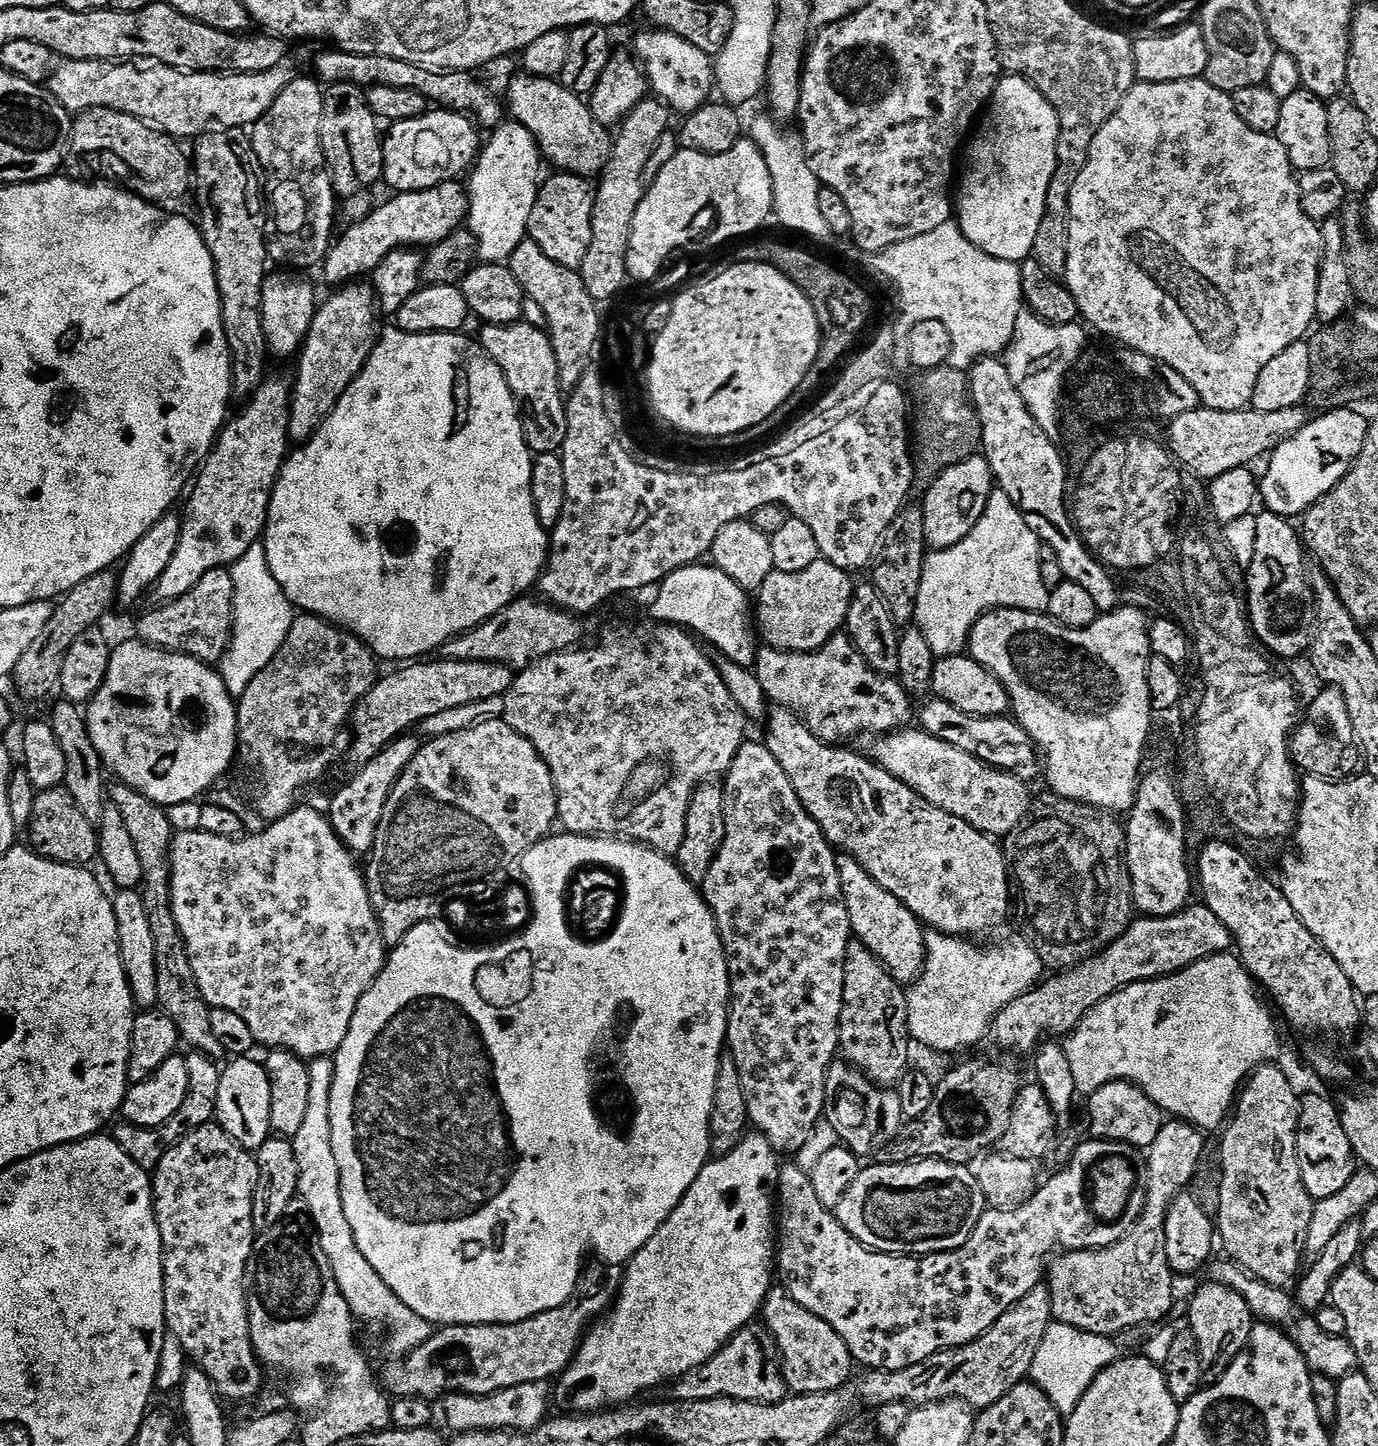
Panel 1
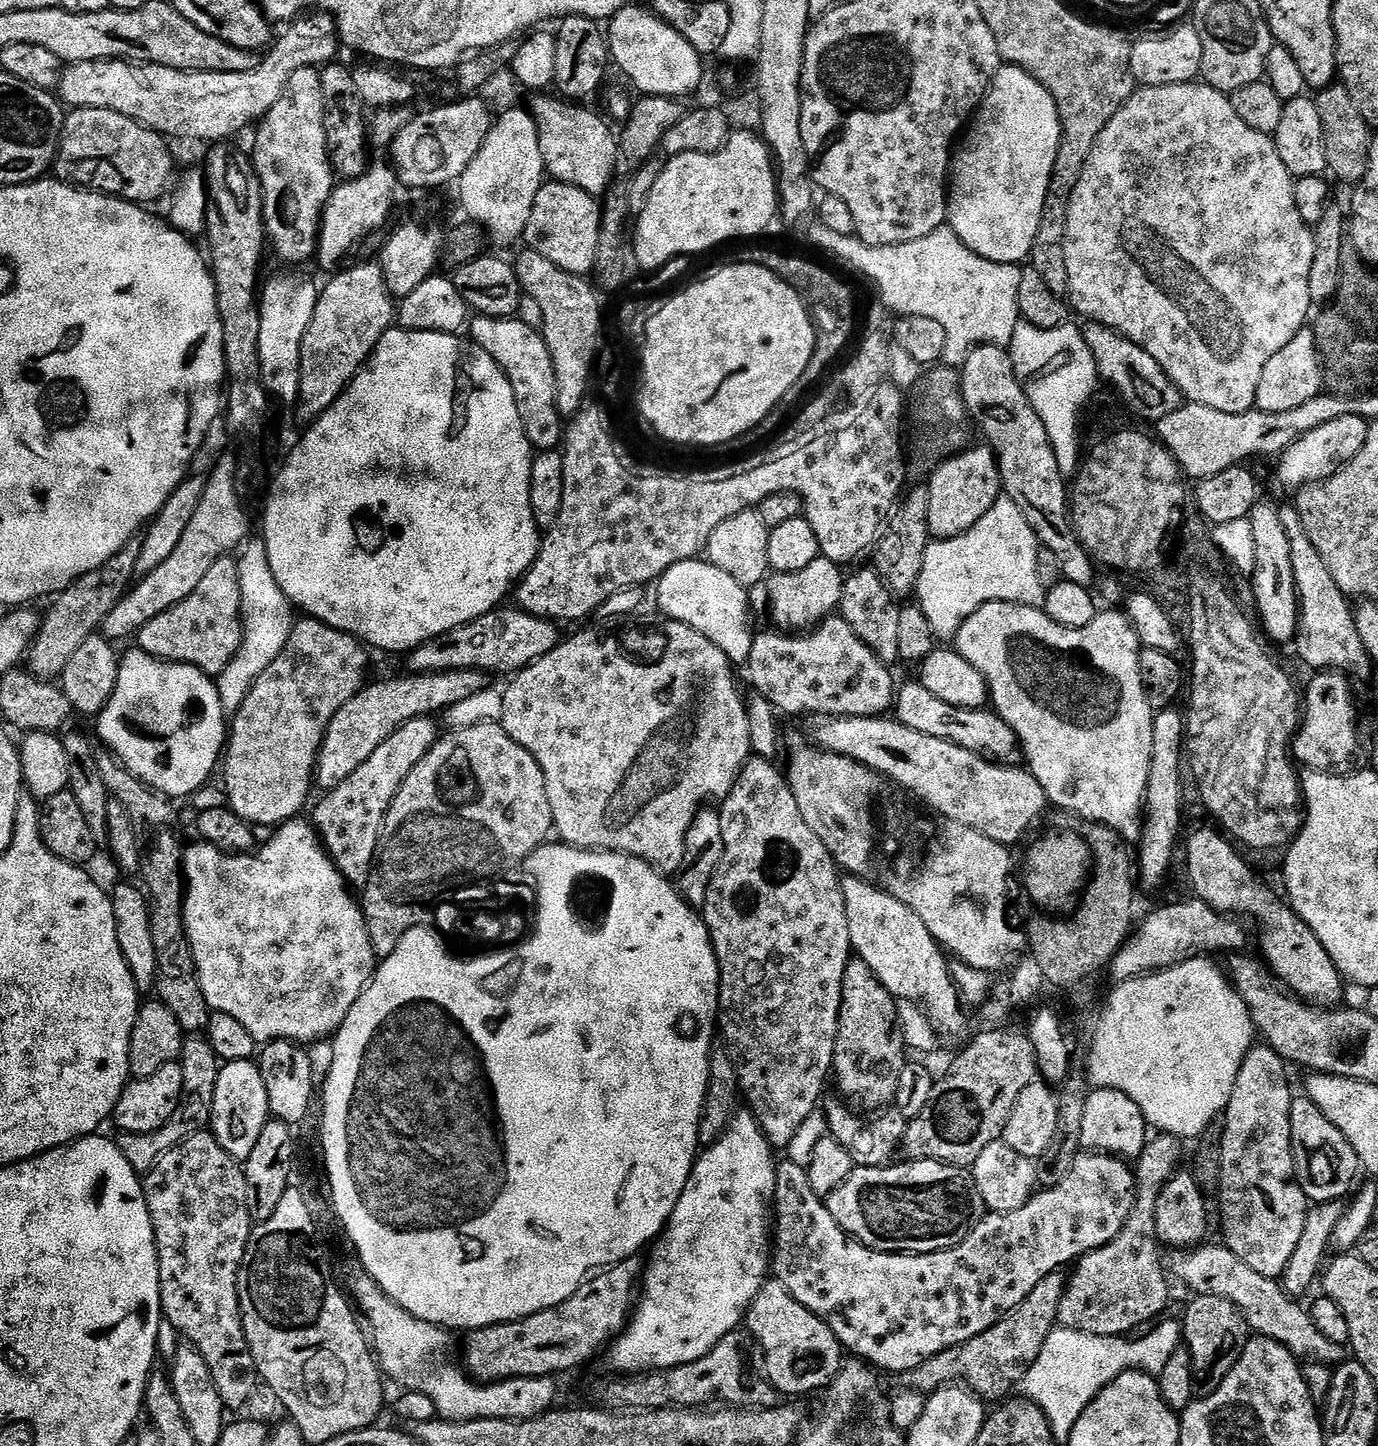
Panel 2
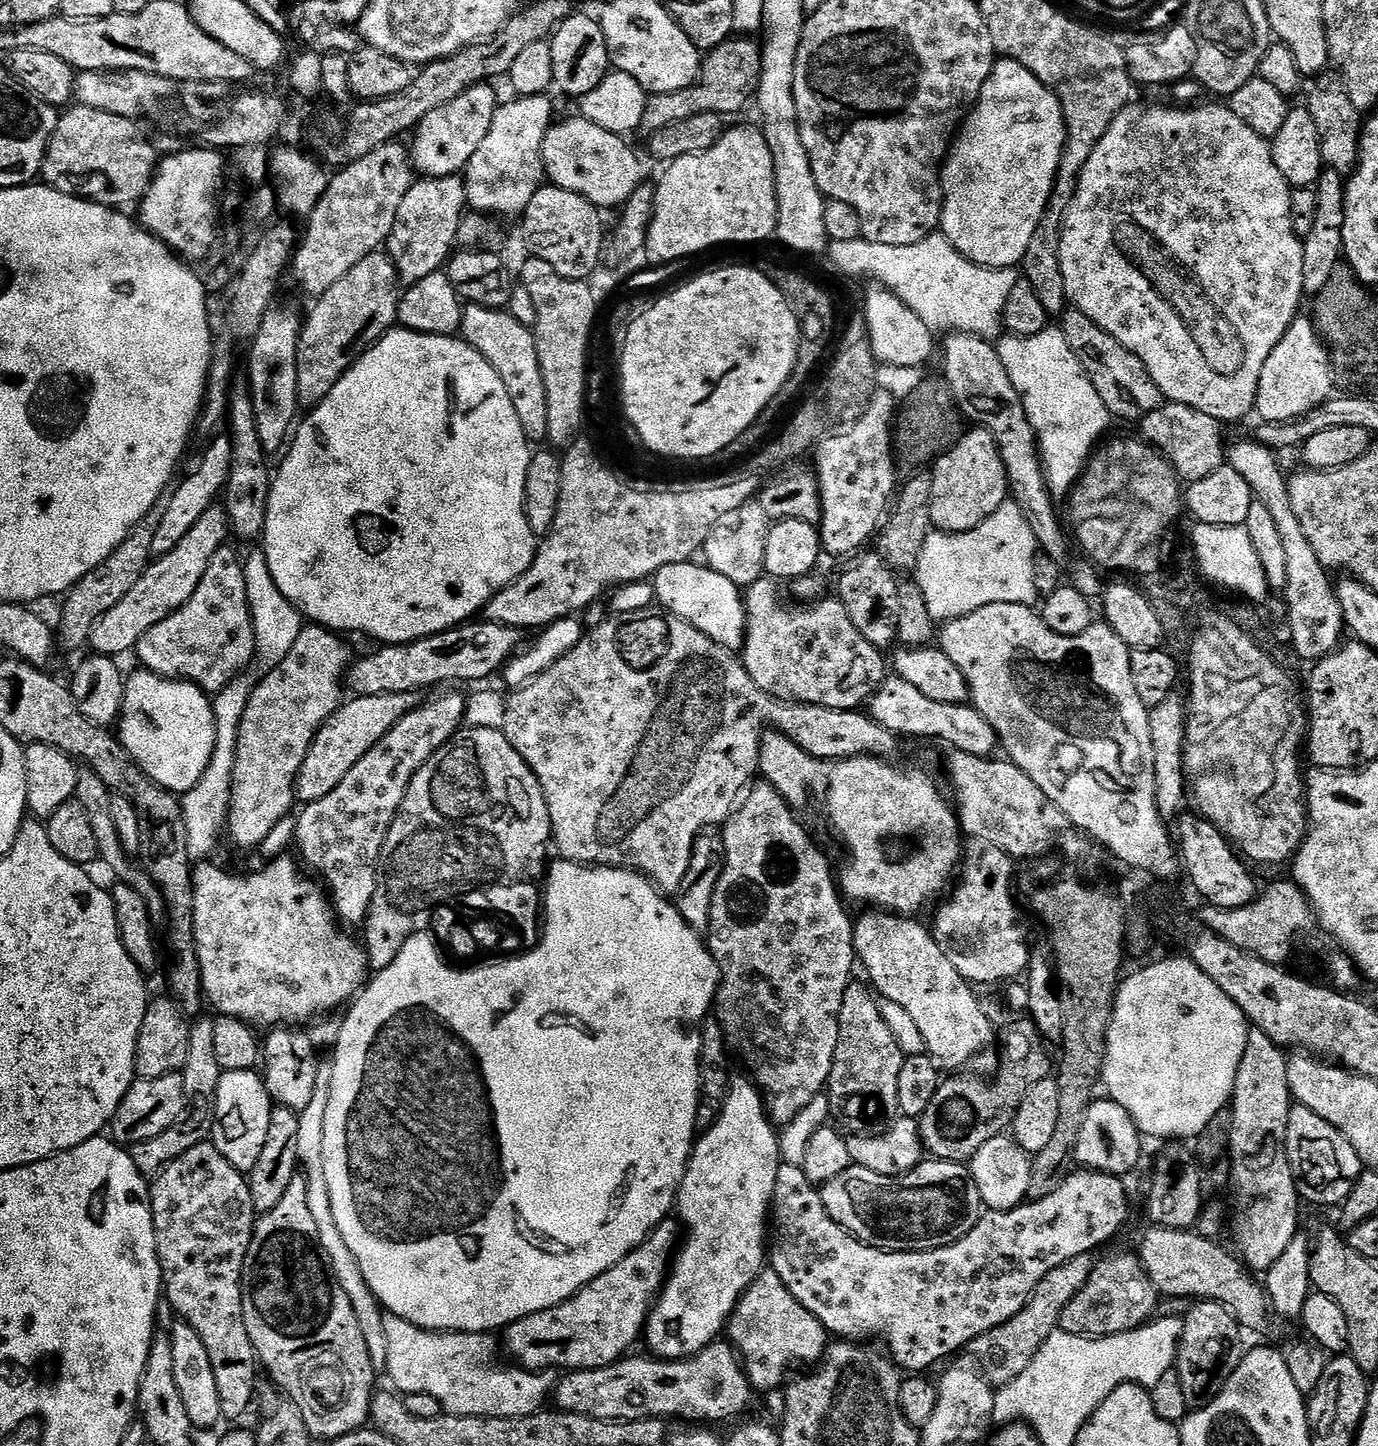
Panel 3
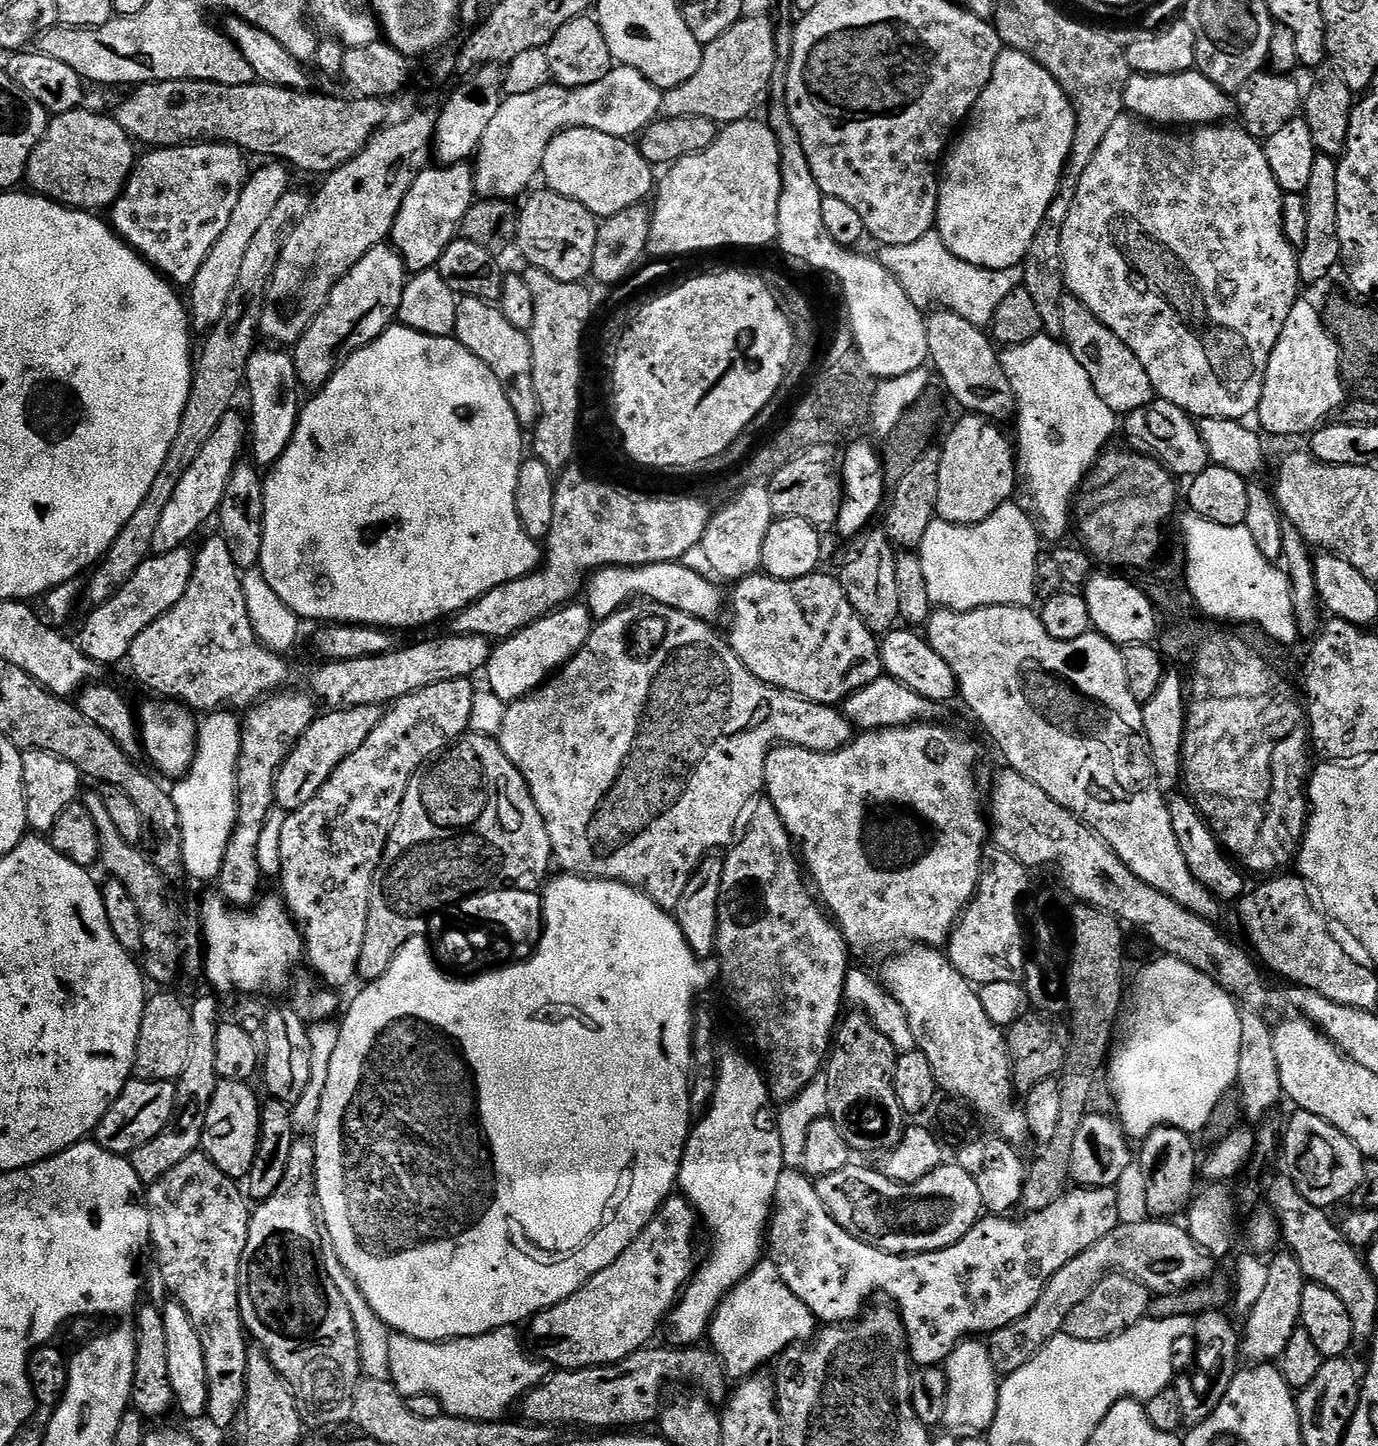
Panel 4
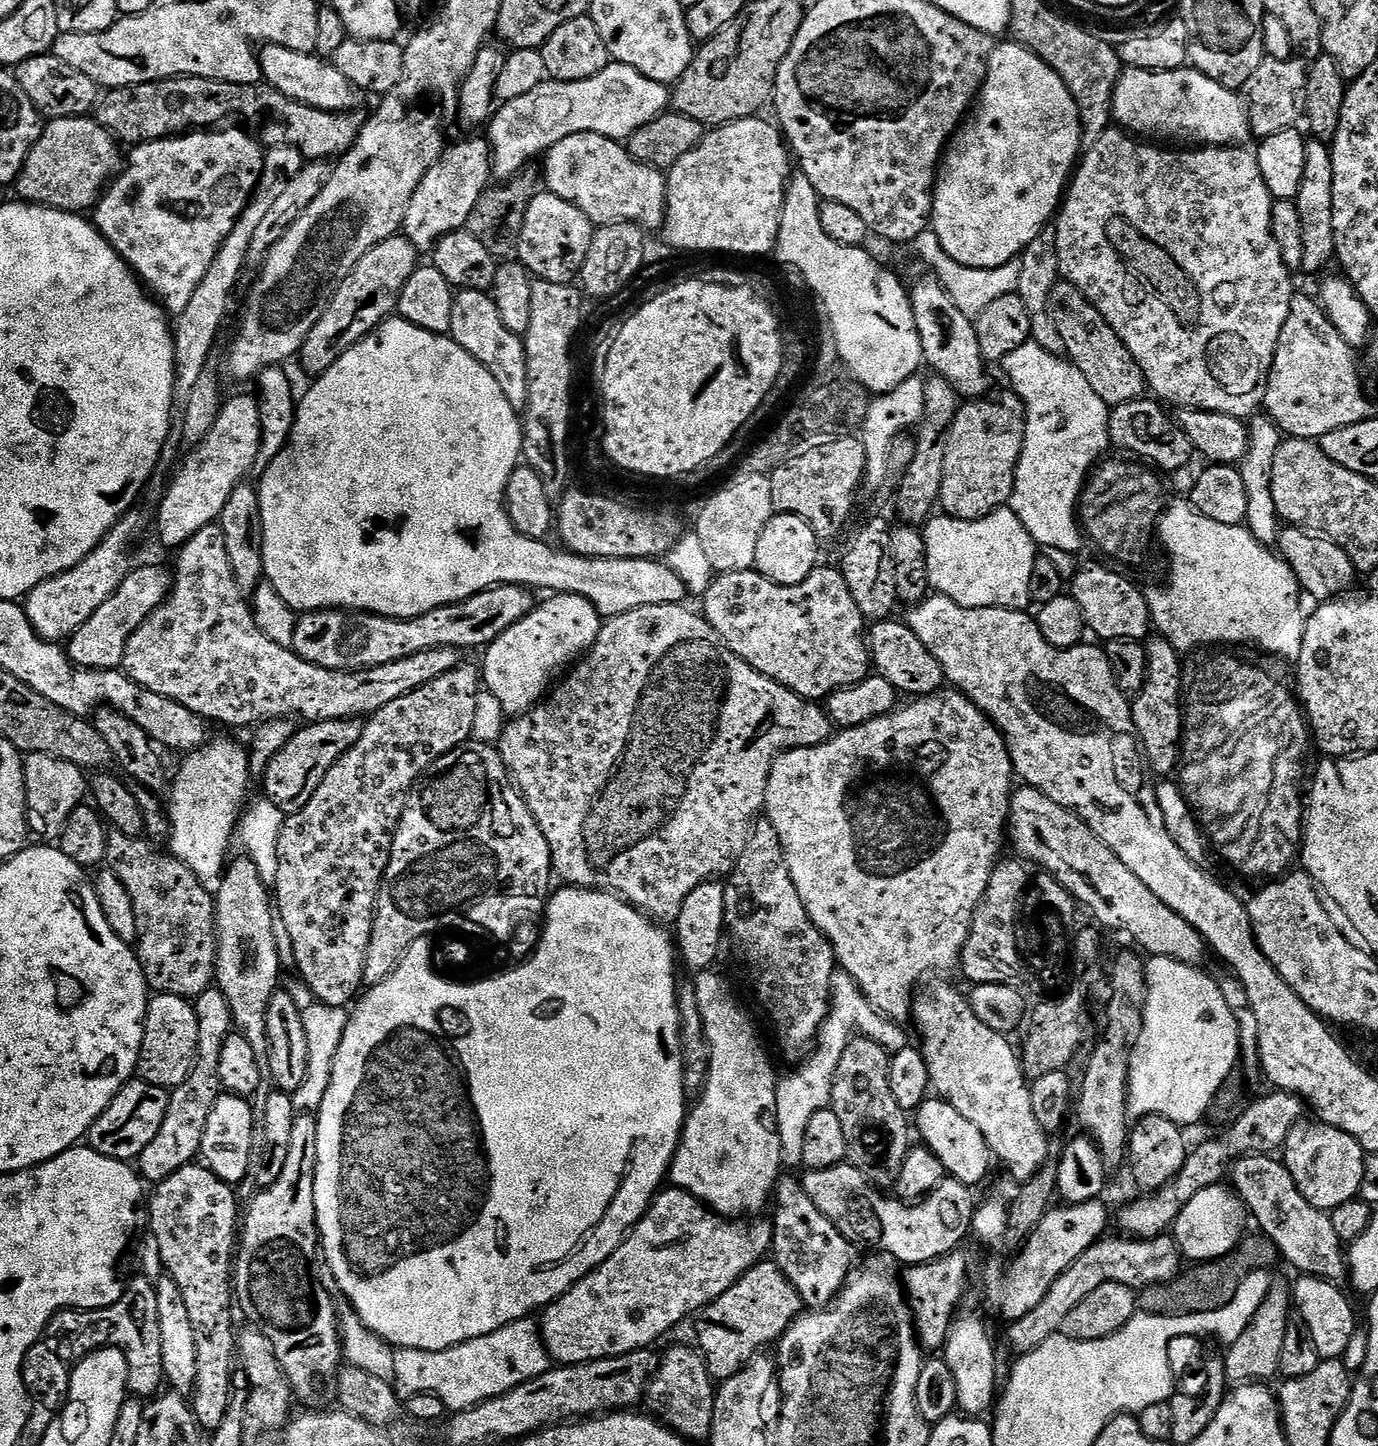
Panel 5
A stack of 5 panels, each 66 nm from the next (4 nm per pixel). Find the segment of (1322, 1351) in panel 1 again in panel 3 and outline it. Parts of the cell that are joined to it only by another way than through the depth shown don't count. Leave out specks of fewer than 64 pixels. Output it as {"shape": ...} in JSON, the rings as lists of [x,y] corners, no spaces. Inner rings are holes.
{"shape":[[[1155,1226],[1149,1229],[1140,1240],[1138,1255],[1157,1293],[1168,1298],[1183,1296],[1197,1301],[1215,1300],[1228,1308],[1241,1329],[1249,1333],[1264,1332],[1271,1326],[1273,1317],[1263,1283],[1231,1251],[1228,1253],[1222,1245],[1216,1244],[1220,1242],[1200,1235],[1196,1230],[1183,1232]]]}

